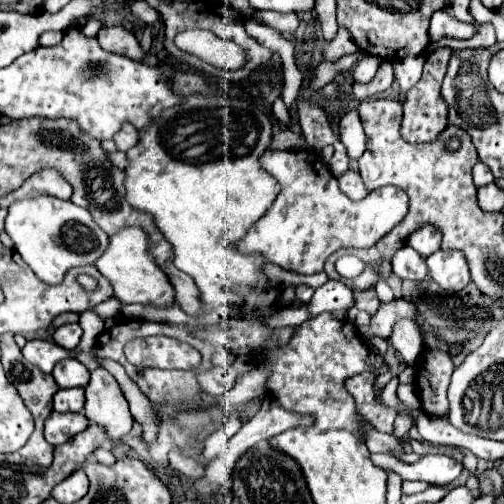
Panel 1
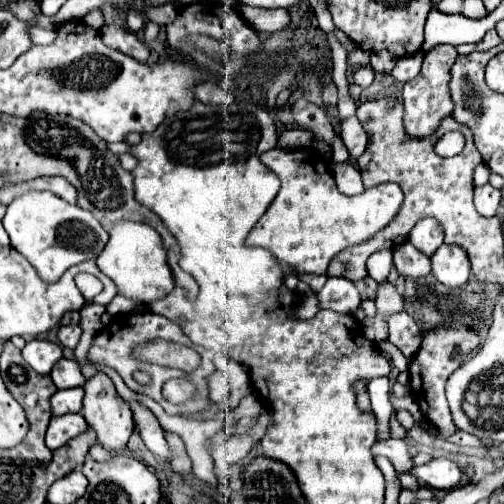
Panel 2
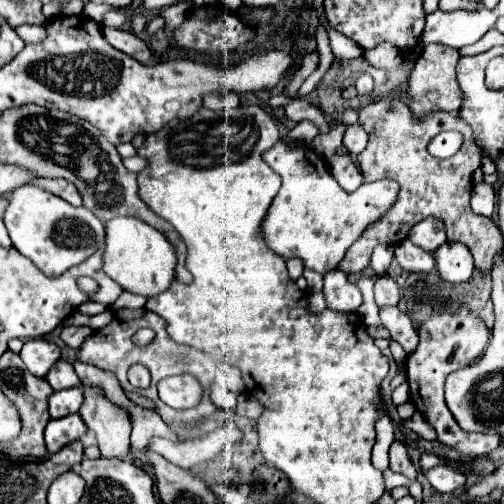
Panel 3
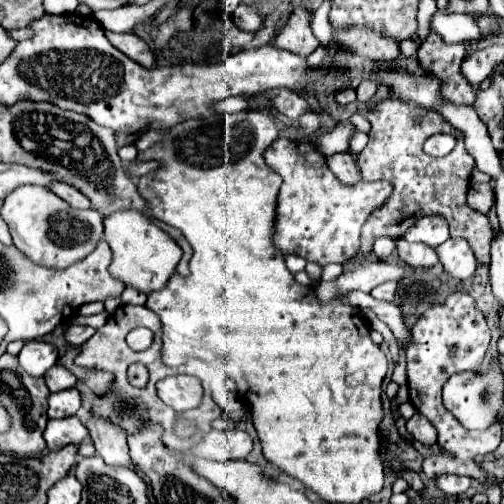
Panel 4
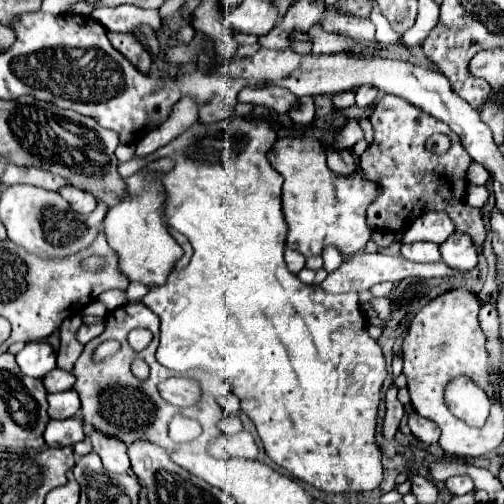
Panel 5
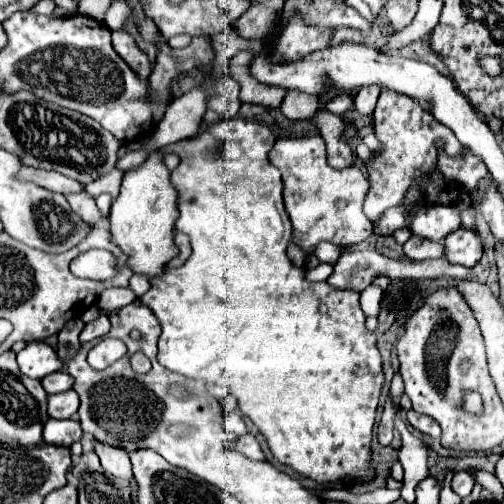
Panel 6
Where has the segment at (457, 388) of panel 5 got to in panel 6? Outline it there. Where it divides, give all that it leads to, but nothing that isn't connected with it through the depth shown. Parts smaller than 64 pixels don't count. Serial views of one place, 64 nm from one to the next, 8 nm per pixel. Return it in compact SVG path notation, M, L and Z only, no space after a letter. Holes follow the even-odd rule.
M462 392L462 408L470 414L482 414L482 396L478 392Z

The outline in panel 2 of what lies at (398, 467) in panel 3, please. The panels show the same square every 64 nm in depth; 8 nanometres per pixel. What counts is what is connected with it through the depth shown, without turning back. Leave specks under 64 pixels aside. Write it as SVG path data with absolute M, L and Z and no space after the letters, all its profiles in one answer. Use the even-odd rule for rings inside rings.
M388 438L384 442L374 442L372 452L386 456L394 464L396 472L400 472L400 474L408 472L408 468L412 466L412 458L410 458L410 452L408 452L408 446L404 440Z

